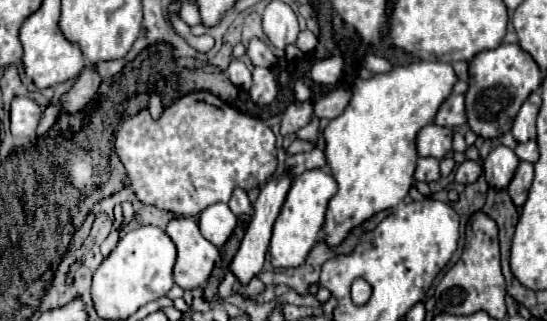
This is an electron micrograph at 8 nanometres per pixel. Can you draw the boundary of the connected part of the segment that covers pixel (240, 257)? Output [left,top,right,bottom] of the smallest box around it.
[231,176,291,284]

